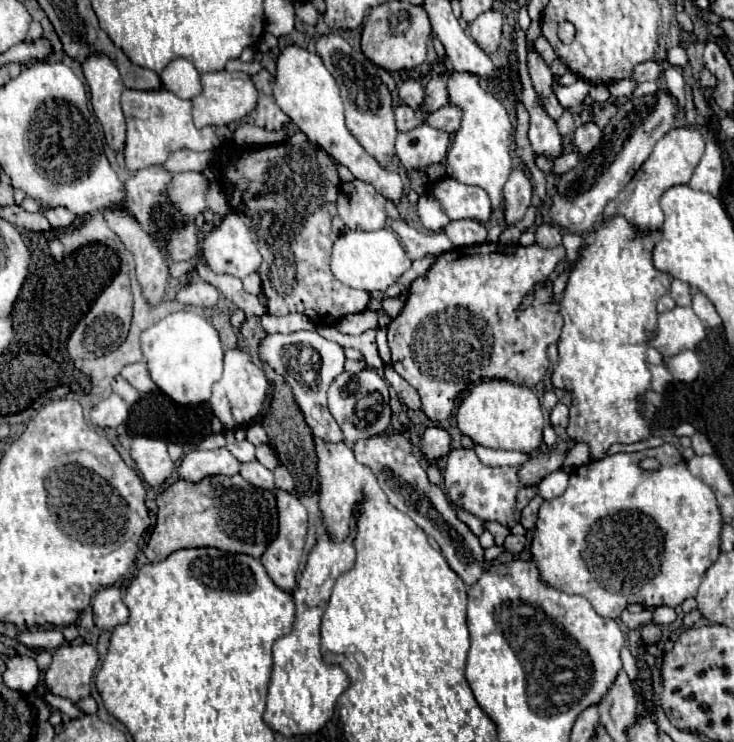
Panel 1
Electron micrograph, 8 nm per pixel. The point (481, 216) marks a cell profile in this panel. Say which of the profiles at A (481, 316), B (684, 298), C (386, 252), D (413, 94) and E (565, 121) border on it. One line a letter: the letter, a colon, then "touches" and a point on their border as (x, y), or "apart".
A: apart
B: apart
C: apart
D: apart
E: apart

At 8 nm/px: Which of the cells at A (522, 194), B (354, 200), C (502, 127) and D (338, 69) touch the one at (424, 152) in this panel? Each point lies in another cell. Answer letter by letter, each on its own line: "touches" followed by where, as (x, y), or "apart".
A: apart
B: apart
C: touches (448, 148)
D: touches (394, 146)

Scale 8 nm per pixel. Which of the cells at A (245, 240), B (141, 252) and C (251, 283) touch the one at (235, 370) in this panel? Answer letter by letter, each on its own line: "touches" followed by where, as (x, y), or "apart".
A: apart
B: apart
C: apart

